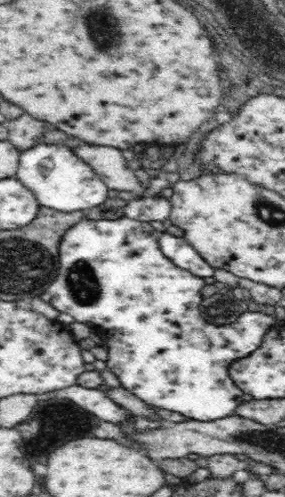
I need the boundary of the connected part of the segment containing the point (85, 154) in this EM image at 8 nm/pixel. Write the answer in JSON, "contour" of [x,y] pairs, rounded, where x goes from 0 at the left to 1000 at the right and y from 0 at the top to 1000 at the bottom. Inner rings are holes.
{"contour":[[[277,294],[260,306],[309,328],[382,380],[453,384],[502,396],[523,378],[523,362],[498,366],[463,340],[446,338],[425,300],[396,294]]]}

